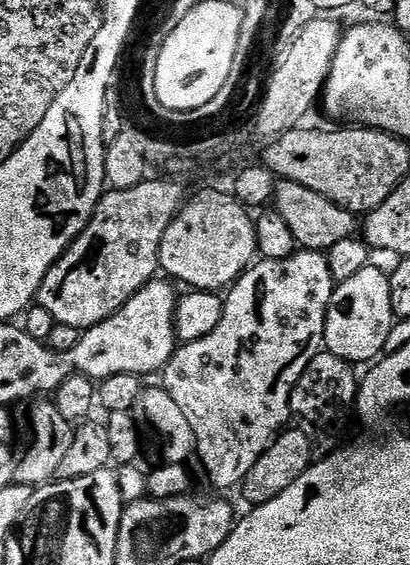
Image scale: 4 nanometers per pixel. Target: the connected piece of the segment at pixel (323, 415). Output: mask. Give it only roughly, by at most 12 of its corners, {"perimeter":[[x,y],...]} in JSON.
{"perimeter":[[317,353],[292,391],[290,416],[315,454],[343,444],[360,377]]}

